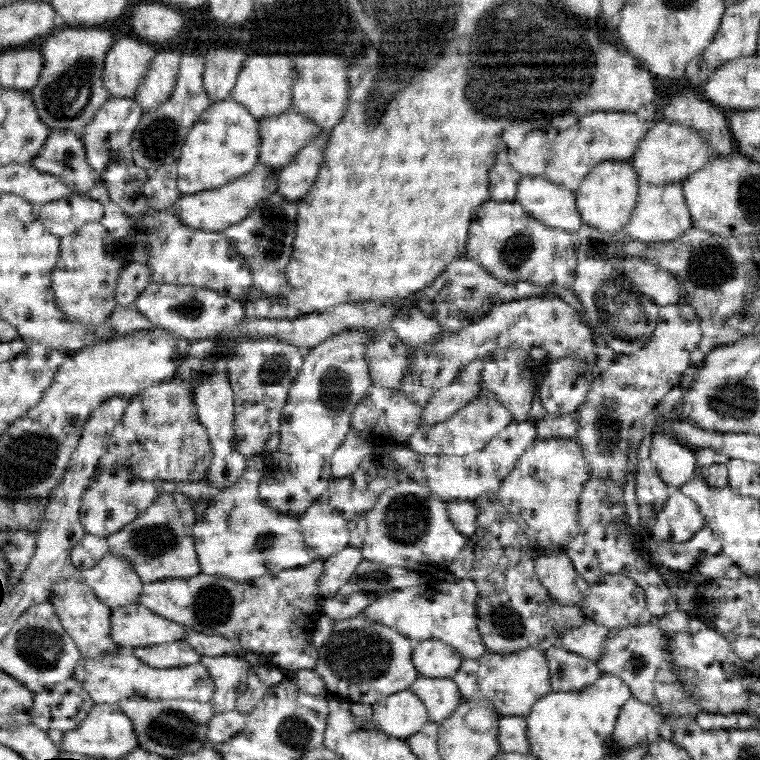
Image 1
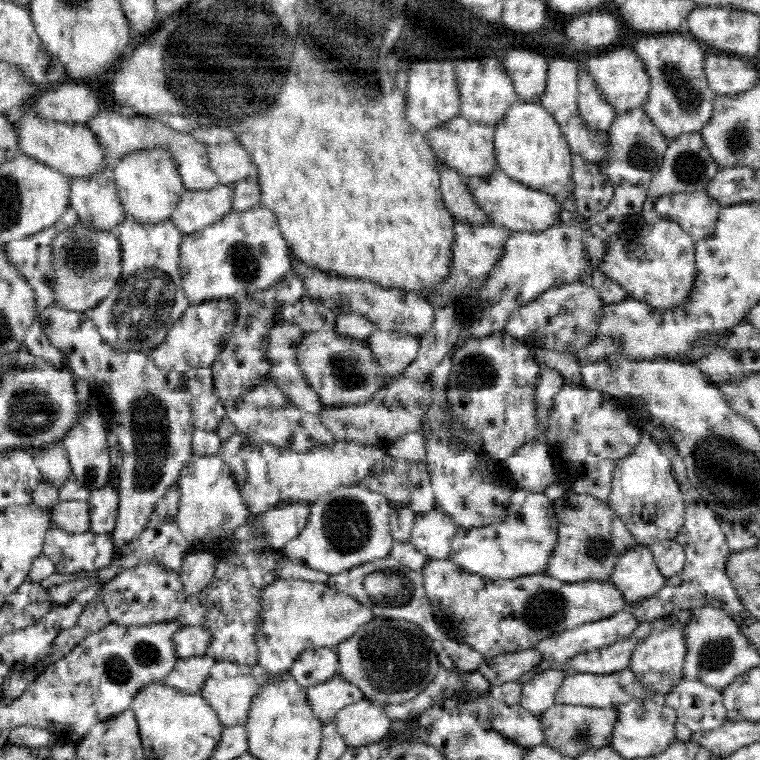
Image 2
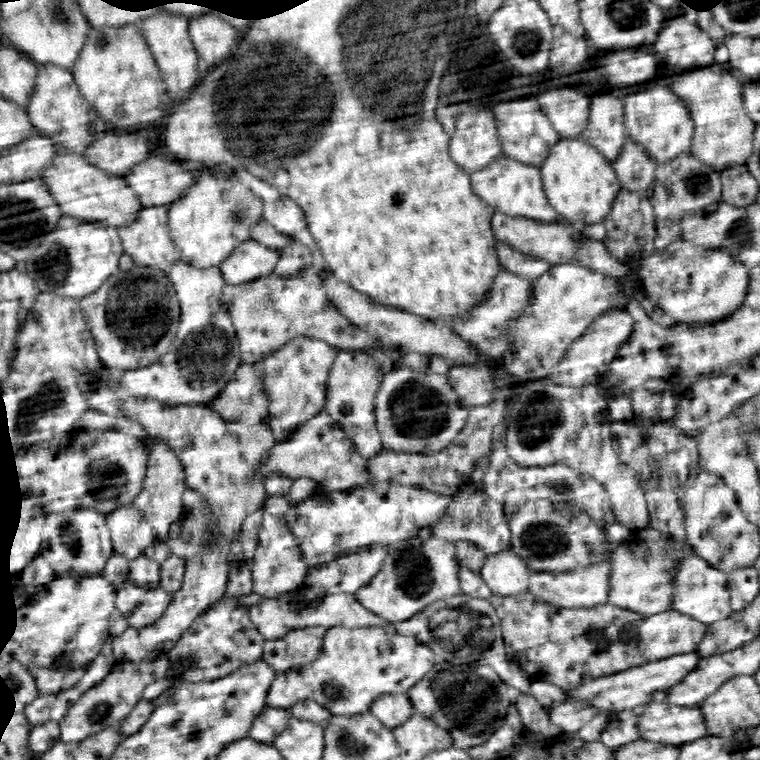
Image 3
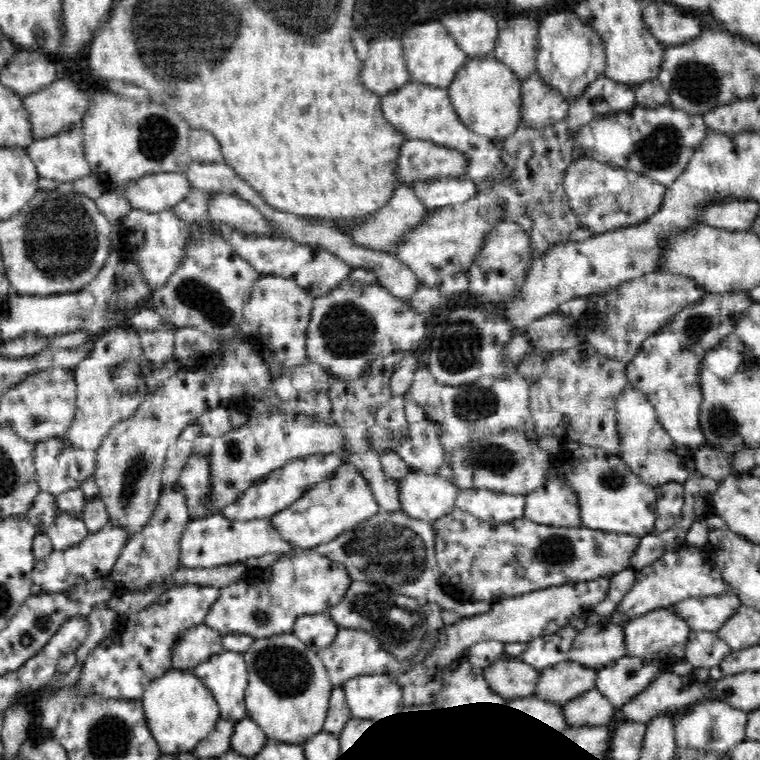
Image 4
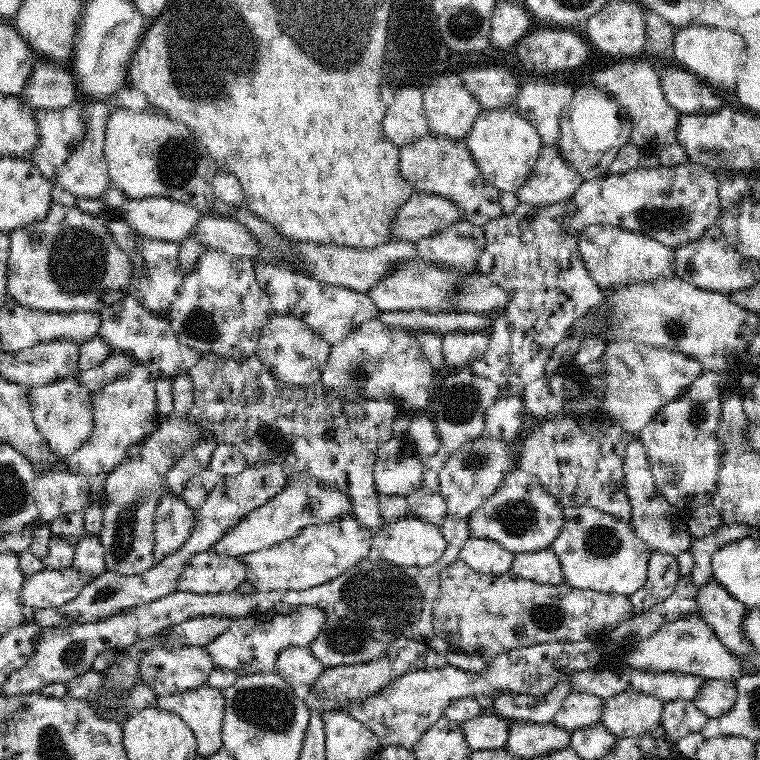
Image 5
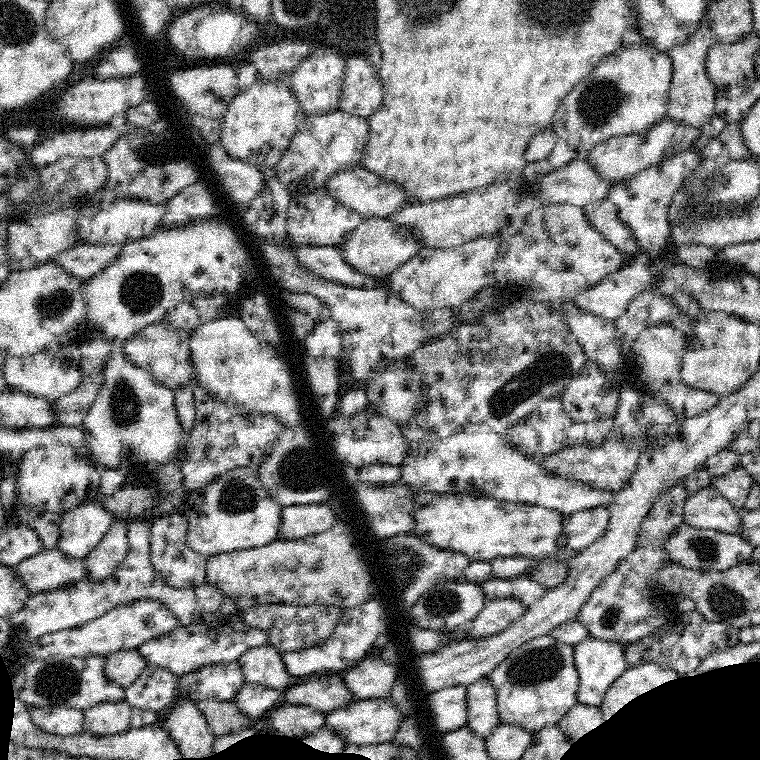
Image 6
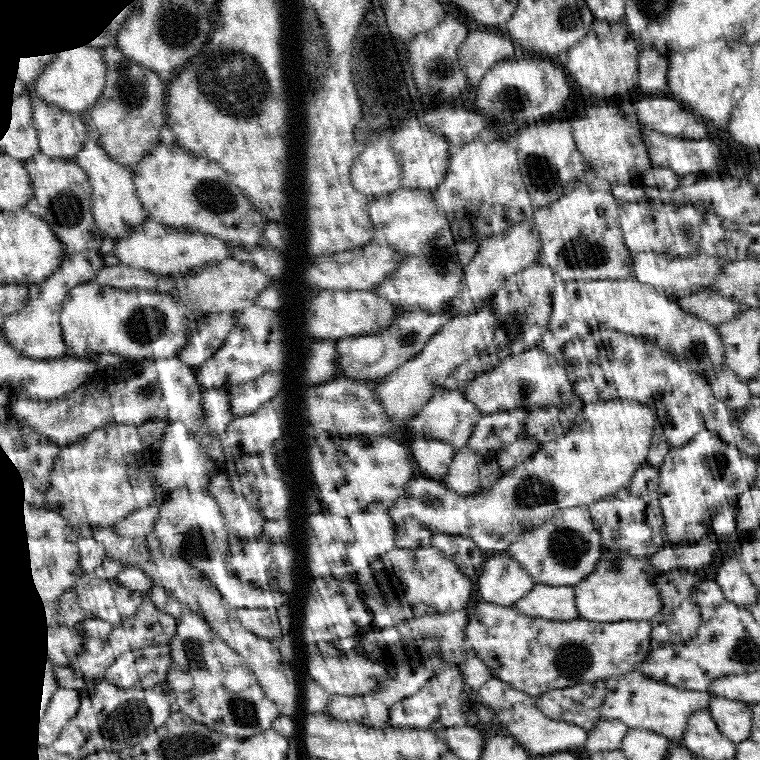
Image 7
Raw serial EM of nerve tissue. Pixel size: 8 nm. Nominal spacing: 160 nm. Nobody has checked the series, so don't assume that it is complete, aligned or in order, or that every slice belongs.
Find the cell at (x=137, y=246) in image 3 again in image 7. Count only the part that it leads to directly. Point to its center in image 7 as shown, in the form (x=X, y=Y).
(x=119, y=208)

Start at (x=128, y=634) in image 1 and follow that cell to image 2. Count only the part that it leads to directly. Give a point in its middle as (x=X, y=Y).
(x=593, y=636)

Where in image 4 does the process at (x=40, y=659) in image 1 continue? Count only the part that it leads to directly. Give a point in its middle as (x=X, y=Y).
(x=702, y=615)

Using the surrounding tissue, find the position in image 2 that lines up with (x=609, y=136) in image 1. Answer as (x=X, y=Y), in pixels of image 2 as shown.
(x=150, y=136)

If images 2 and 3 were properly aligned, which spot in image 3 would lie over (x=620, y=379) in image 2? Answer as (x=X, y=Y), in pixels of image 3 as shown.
(x=686, y=407)

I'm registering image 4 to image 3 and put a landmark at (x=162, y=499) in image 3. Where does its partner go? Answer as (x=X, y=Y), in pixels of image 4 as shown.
(x=88, y=424)

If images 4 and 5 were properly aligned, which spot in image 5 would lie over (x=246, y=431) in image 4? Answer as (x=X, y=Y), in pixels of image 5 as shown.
(x=250, y=463)

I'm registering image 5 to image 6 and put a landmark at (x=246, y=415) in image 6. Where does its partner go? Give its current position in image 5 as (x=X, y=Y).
(x=577, y=461)

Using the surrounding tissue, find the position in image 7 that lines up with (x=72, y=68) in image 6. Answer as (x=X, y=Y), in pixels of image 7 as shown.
(x=734, y=117)

